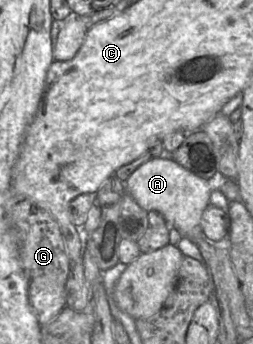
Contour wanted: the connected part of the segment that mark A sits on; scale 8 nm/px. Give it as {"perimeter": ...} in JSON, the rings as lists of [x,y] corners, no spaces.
{"perimeter":[[[151,158],[139,166],[124,181],[125,191],[146,212],[160,212],[171,229],[182,237],[189,234],[203,234],[200,221],[203,211],[209,204],[211,190],[206,180],[196,176],[171,159]]]}

